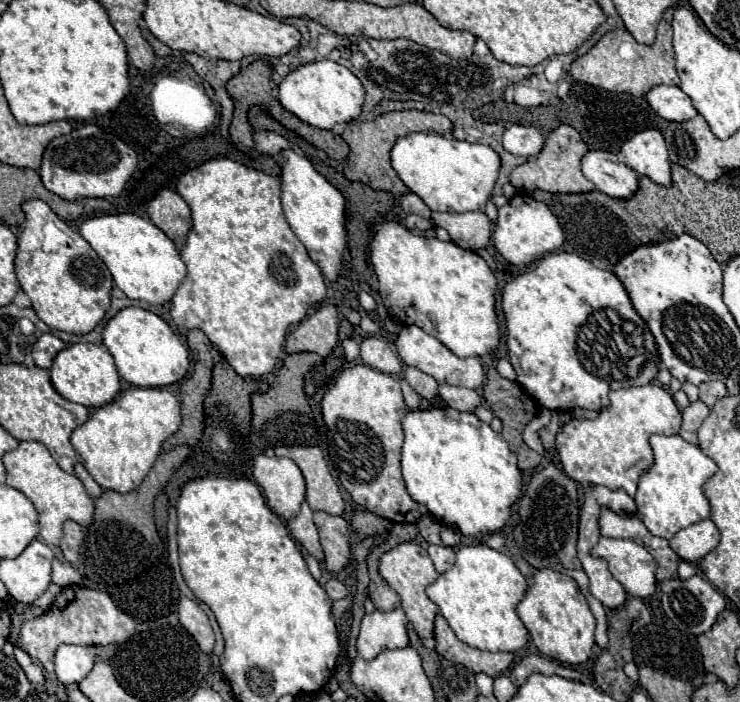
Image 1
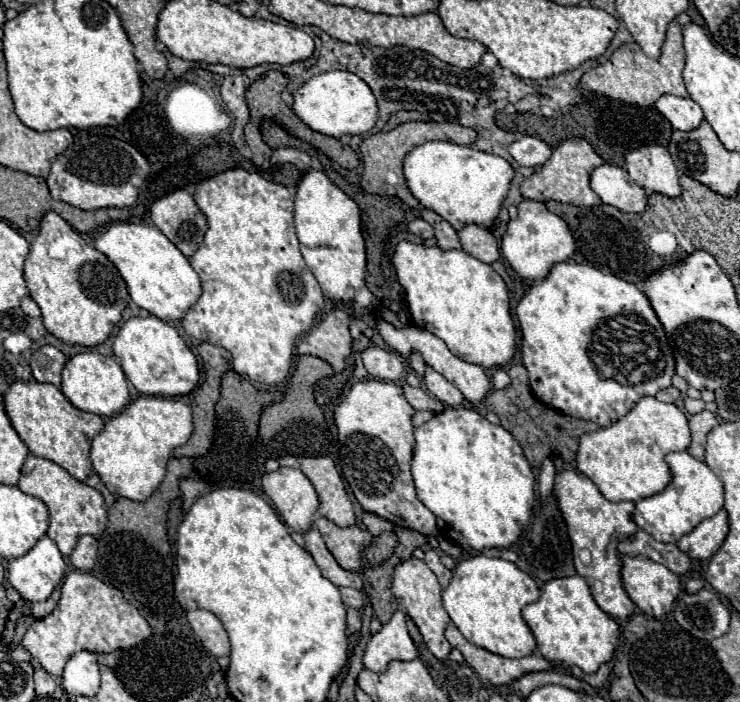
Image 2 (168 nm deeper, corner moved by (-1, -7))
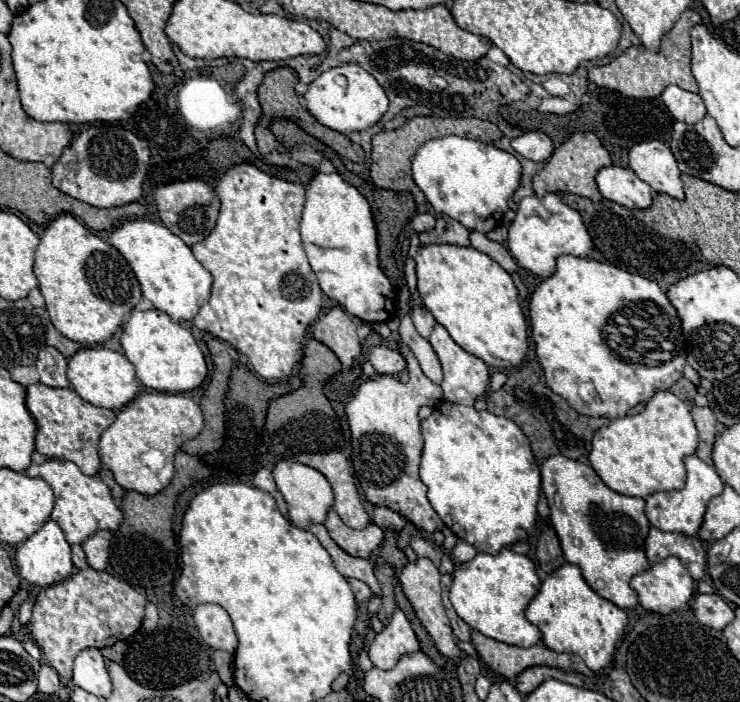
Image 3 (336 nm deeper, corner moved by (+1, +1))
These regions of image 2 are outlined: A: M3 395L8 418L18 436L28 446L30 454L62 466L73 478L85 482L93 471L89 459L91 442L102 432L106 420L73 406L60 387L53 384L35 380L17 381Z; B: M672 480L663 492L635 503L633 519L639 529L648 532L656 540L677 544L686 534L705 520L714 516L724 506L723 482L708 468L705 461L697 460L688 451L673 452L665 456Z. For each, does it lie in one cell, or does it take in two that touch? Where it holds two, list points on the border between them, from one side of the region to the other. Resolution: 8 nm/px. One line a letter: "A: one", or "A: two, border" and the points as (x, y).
A: one
B: one

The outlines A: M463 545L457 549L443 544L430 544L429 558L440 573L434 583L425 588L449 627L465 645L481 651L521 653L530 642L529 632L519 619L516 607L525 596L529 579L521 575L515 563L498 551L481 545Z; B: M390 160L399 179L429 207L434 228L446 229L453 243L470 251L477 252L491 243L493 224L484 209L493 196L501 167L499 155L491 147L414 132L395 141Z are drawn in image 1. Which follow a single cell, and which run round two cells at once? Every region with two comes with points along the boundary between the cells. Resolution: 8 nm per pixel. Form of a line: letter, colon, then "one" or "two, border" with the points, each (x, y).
A: two, border (456, 549), (454, 562), (444, 572), (440, 573)
B: two, border (483, 211), (445, 212), (433, 210), (430, 212)

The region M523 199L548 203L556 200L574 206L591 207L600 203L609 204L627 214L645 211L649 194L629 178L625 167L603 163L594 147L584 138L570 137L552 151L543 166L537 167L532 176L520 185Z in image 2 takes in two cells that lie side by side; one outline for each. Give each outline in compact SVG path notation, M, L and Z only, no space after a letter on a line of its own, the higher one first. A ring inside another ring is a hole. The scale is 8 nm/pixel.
M570 137L553 149L552 155L543 166L537 167L532 176L525 178L520 185L520 193L523 199L537 202L548 203L550 200L556 200L574 206L598 206L601 200L590 186L590 173L602 163L603 159L587 140Z
M602 163L590 173L590 186L601 203L627 214L642 213L648 205L649 194L629 178L625 167Z

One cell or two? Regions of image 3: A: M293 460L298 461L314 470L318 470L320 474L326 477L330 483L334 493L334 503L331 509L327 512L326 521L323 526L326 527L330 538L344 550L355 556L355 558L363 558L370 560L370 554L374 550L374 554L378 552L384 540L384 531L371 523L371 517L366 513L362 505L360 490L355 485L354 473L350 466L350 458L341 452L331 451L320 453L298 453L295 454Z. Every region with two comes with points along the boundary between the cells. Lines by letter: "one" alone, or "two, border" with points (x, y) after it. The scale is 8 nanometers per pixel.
A: two, border (330, 509), (351, 527), (360, 528), (370, 523)

